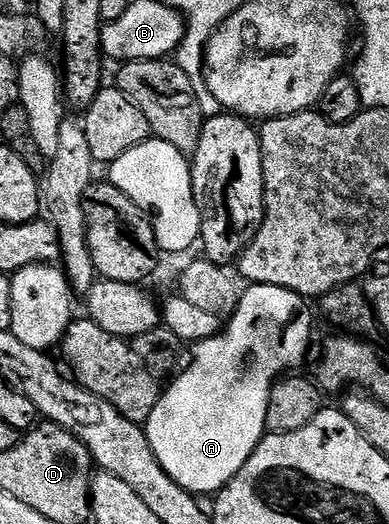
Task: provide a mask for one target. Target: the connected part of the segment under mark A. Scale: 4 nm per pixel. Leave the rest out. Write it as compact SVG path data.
M249 284L240 294L240 302L237 309L233 311L232 316L227 318L226 327L221 328L210 339L199 342L195 346L196 349L192 353L192 362L179 370L180 378L173 383L172 386L163 390L160 402L154 407L154 411L150 411L150 419L146 423L146 432L148 434L148 442L154 451L154 455L158 459L158 463L162 463L162 467L166 471L166 475L170 475L170 479L174 479L174 483L178 483L188 493L193 495L215 495L224 489L230 483L230 479L234 479L234 475L238 475L238 471L242 471L242 467L246 463L246 459L250 459L250 455L258 447L258 443L264 436L268 424L266 423L266 415L270 407L270 395L272 387L277 381L281 380L296 364L303 362L308 356L308 350L313 344L312 337L312 313L308 310L309 302L298 296L294 291L283 289L282 287L274 287L273 285L254 285Z

